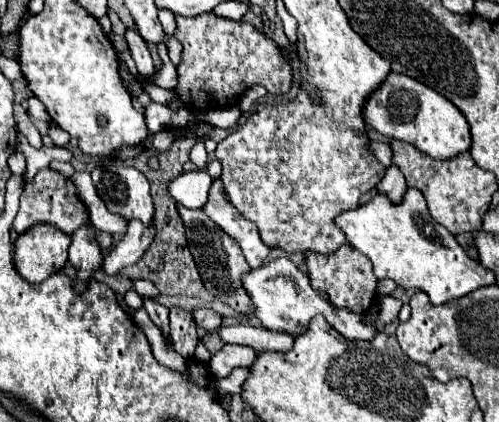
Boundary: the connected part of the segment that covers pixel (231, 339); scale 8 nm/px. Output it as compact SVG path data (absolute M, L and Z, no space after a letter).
M231 325L219 331L225 343L243 343L253 347L259 353L265 351L289 351L295 343L295 335L285 331L271 331L265 327L251 327L251 325Z

